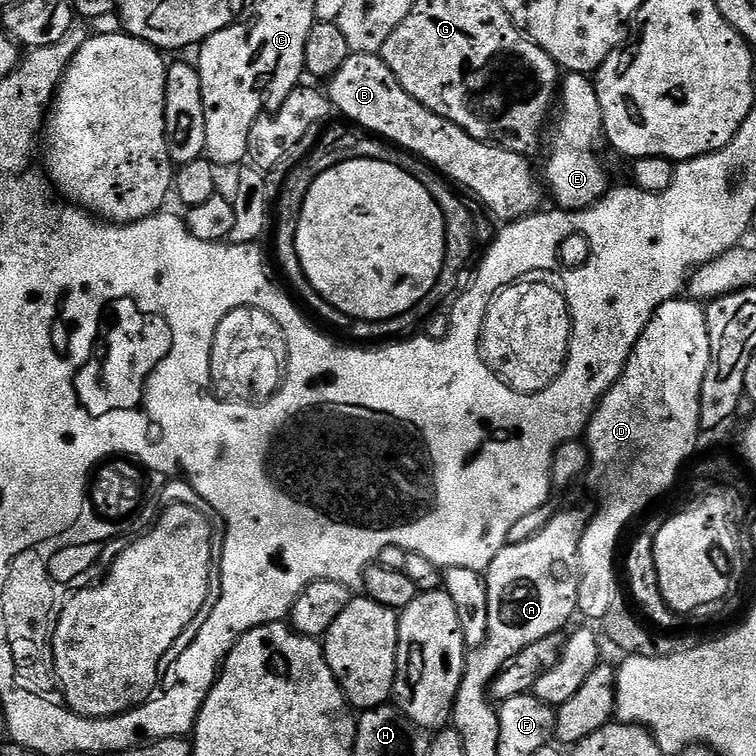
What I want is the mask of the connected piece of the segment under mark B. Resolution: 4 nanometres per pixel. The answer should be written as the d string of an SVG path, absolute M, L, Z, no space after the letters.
M358 52L348 56L346 62L342 62L342 70L338 70L327 81L326 95L332 101L333 109L337 113L341 112L346 119L353 120L360 127L357 129L397 148L403 148L413 156L420 157L421 160L432 165L441 176L451 181L453 185L459 186L461 189L469 188L500 219L500 222L511 222L520 220L523 216L531 216L541 207L542 180L537 169L536 172L532 169L532 164L528 161L531 159L527 155L511 152L501 148L498 144L488 144L485 140L476 140L469 132L463 132L453 120L442 118L426 106L422 106L422 102L413 98L401 86L398 78L394 78L394 74L379 55L371 52Z

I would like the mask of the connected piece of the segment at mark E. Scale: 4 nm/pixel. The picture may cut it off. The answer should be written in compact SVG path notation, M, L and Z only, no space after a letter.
M584 74L565 75L558 92L558 112L559 108L560 117L552 132L552 153L548 156L544 172L542 168L542 176L547 191L548 188L552 191L561 209L591 208L605 196L610 187L608 172L603 162L596 157L596 143L602 140L604 119L595 83Z

